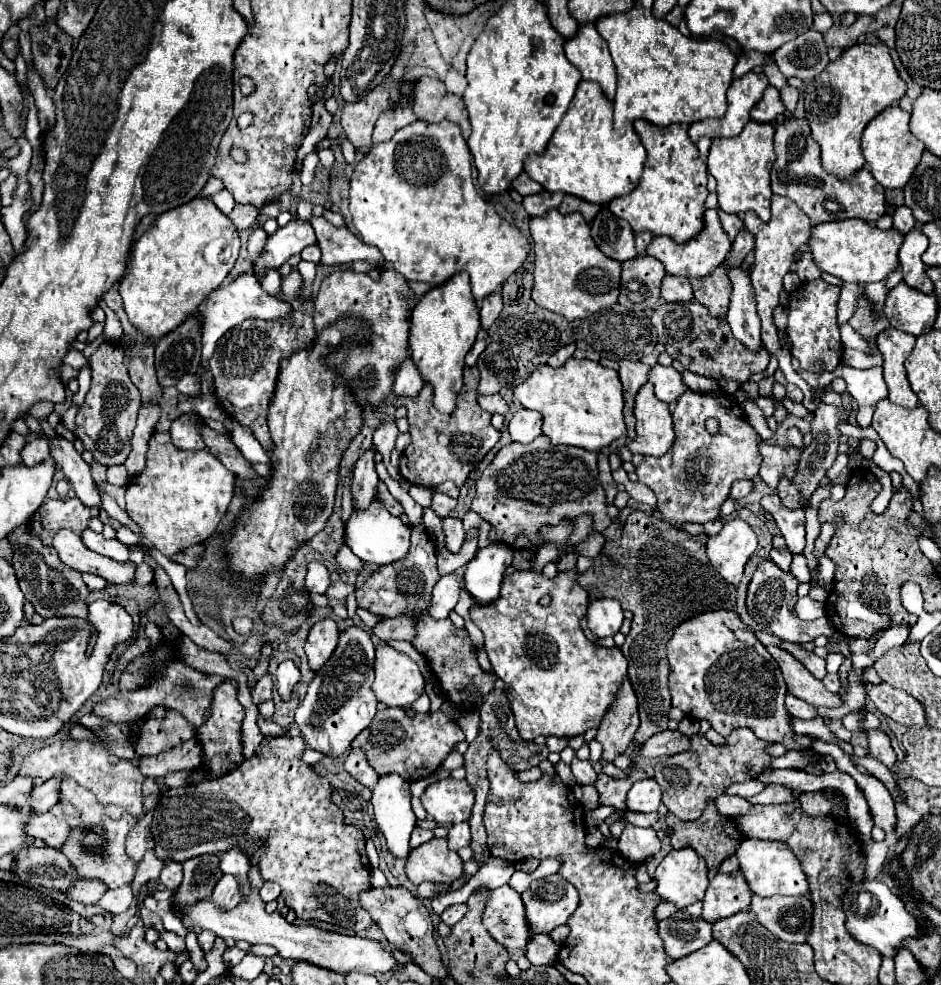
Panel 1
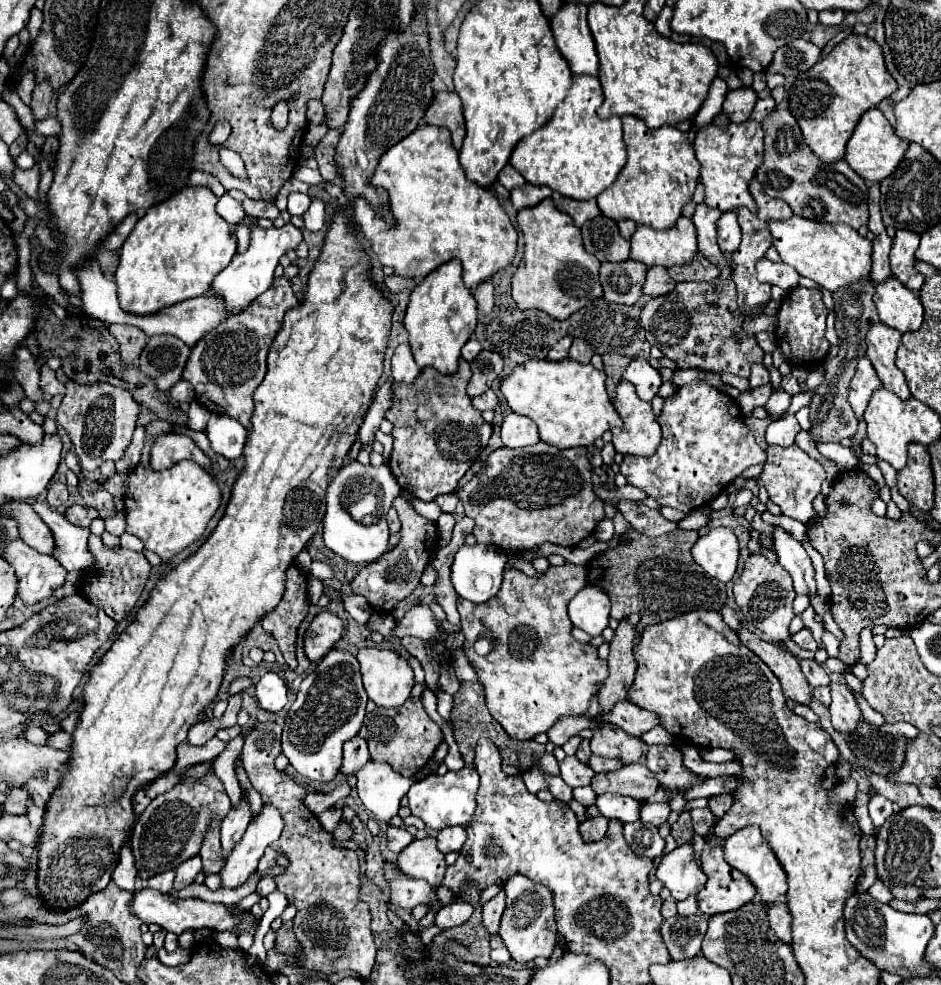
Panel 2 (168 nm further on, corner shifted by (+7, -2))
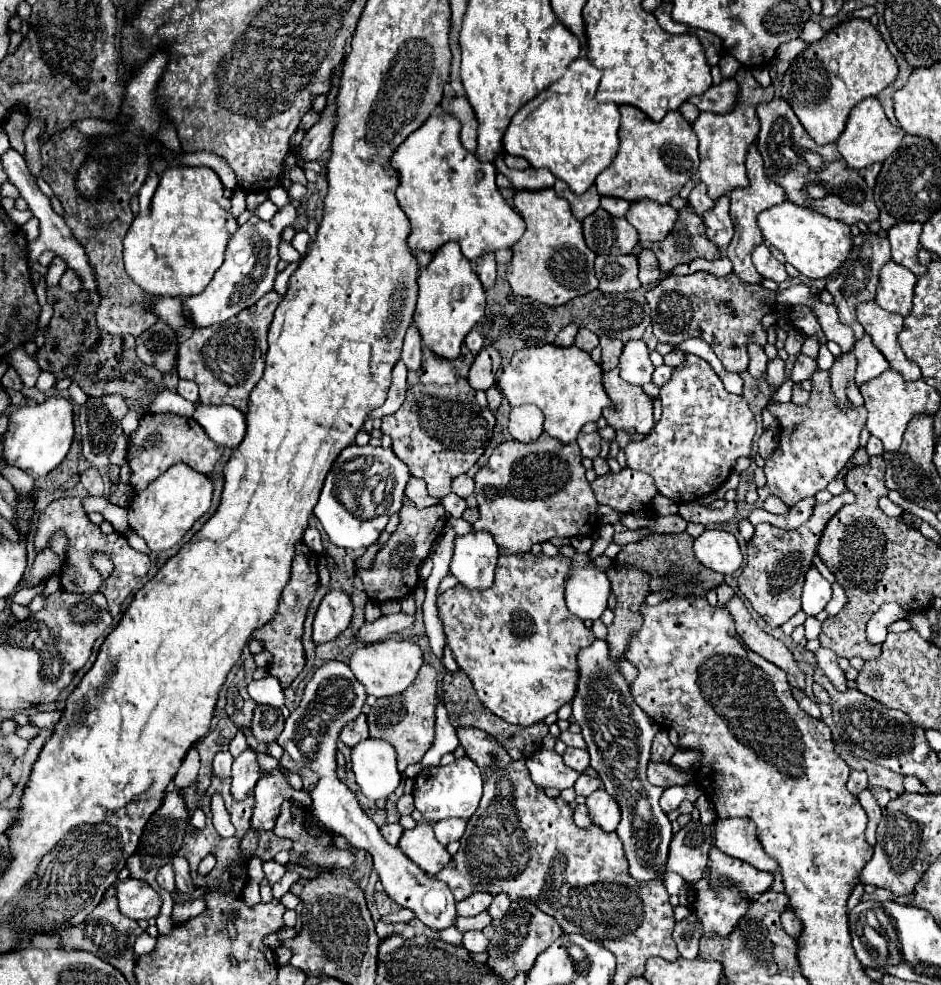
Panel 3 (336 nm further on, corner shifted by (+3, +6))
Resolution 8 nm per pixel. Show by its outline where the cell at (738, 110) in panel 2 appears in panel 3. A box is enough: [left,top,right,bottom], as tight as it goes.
[687,79,737,113]

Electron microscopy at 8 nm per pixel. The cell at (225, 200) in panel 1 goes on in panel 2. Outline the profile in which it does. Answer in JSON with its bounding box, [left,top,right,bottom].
[217,193,245,225]

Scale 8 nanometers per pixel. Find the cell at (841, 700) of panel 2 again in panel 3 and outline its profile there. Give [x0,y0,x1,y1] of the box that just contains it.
[815,647,847,691]

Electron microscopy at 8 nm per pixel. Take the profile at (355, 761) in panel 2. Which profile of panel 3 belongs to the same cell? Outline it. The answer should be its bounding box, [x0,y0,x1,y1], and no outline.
[339,713,369,747]

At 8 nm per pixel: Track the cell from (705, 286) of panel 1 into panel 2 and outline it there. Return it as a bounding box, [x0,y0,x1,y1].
[669,253,717,281]

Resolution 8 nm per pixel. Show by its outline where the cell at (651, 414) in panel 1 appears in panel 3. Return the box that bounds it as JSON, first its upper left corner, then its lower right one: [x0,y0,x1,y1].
[603,369,653,435]

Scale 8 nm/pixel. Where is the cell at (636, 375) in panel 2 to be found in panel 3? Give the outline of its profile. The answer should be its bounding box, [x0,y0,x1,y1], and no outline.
[619,339,655,385]

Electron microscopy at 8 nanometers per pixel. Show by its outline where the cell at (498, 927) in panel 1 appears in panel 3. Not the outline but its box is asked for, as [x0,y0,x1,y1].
[487,893,511,919]

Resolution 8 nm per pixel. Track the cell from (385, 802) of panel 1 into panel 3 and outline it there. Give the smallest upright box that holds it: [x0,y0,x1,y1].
[351,739,399,801]

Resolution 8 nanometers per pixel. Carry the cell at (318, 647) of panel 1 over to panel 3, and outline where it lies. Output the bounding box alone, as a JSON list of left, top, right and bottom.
[313,589,353,643]

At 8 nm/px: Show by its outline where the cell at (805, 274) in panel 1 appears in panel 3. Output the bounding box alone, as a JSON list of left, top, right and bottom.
[753,243,787,283]

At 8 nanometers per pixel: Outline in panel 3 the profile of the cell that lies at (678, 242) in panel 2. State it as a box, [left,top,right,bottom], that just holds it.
[625,199,677,241]

